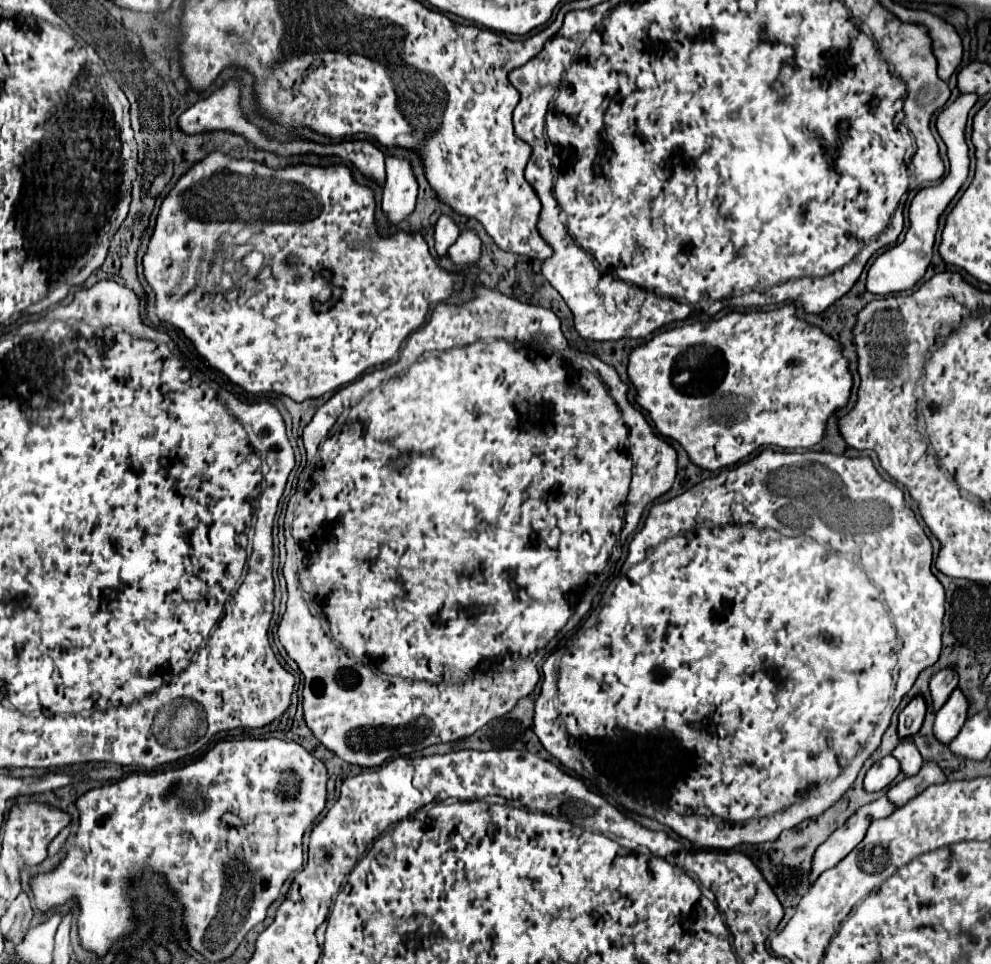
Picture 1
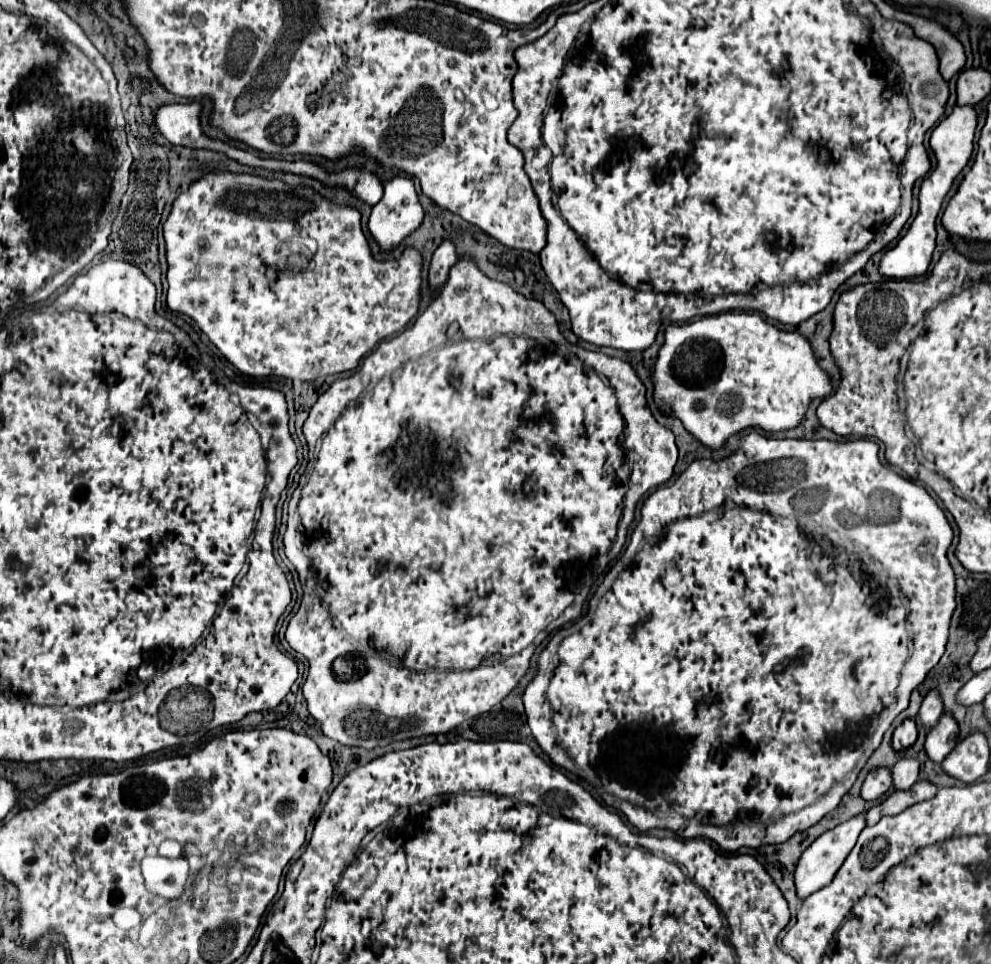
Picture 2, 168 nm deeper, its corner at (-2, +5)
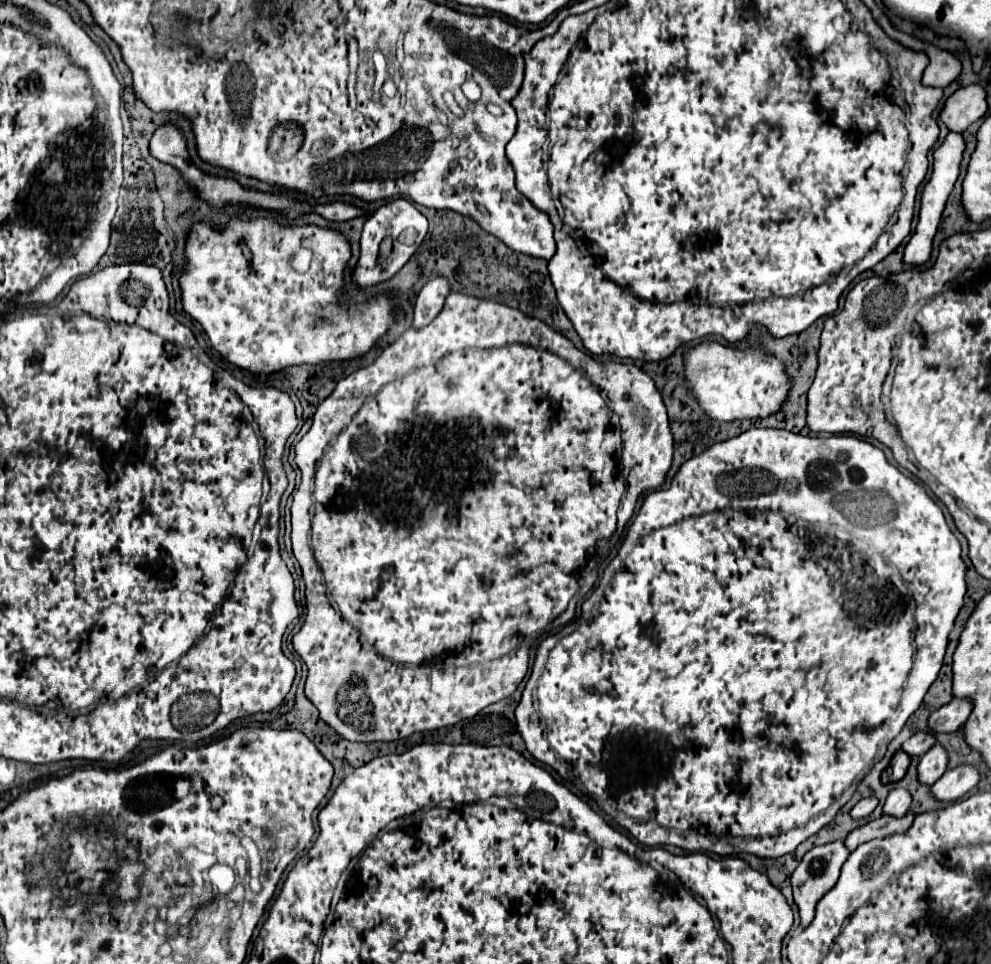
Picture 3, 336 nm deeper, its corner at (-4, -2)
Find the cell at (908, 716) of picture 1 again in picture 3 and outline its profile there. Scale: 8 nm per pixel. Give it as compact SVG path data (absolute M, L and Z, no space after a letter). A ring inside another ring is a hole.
M898 750L890 762L890 782L898 782L904 778L904 772L910 764L910 756L904 756L902 750Z

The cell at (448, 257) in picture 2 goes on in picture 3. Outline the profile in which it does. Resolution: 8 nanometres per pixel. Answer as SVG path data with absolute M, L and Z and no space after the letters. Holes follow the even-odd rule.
M434 278L430 280L418 294L416 304L414 304L414 322L412 328L420 330L424 326L428 326L434 316L440 314L446 296L450 294L450 286L446 278Z

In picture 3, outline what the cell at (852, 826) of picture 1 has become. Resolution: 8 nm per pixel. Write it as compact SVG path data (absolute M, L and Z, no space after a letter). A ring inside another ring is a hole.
M836 840L836 842L824 844L824 846L812 848L812 850L802 858L802 862L798 864L798 868L794 870L794 874L792 874L792 894L794 894L794 904L798 906L800 926L802 926L802 928L806 928L806 926L814 920L818 900L838 882L840 868L842 868L842 864L846 862L848 854L850 854L850 852L848 852L846 846L842 844L842 840Z

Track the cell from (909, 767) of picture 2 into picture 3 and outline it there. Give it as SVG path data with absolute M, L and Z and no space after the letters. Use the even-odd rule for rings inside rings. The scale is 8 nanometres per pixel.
M894 788L894 790L888 794L886 802L884 802L882 814L884 814L884 816L902 818L902 816L908 812L910 802L912 802L912 796L910 796L908 790L904 790L904 788Z

